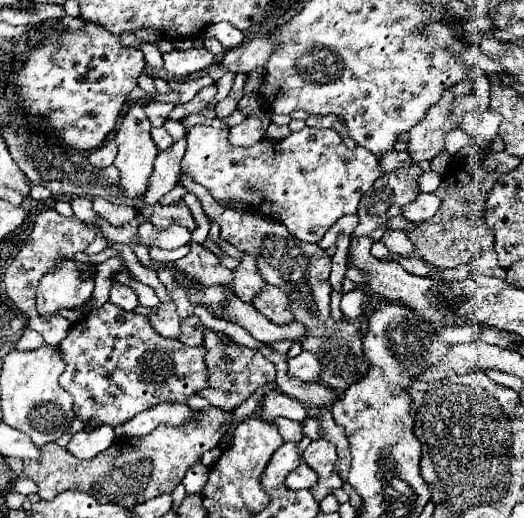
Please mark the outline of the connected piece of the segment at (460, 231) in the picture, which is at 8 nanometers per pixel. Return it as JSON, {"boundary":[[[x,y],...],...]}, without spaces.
{"boundary":[[[455,156],[447,172],[443,174],[443,190],[433,192],[437,198],[441,198],[439,216],[415,224],[415,230],[405,230],[407,238],[411,238],[415,246],[415,256],[435,268],[455,268],[459,264],[467,264],[473,256],[479,256],[483,250],[493,248],[493,232],[485,224],[483,214],[487,194],[501,176],[503,172],[485,170],[483,160]]]}

